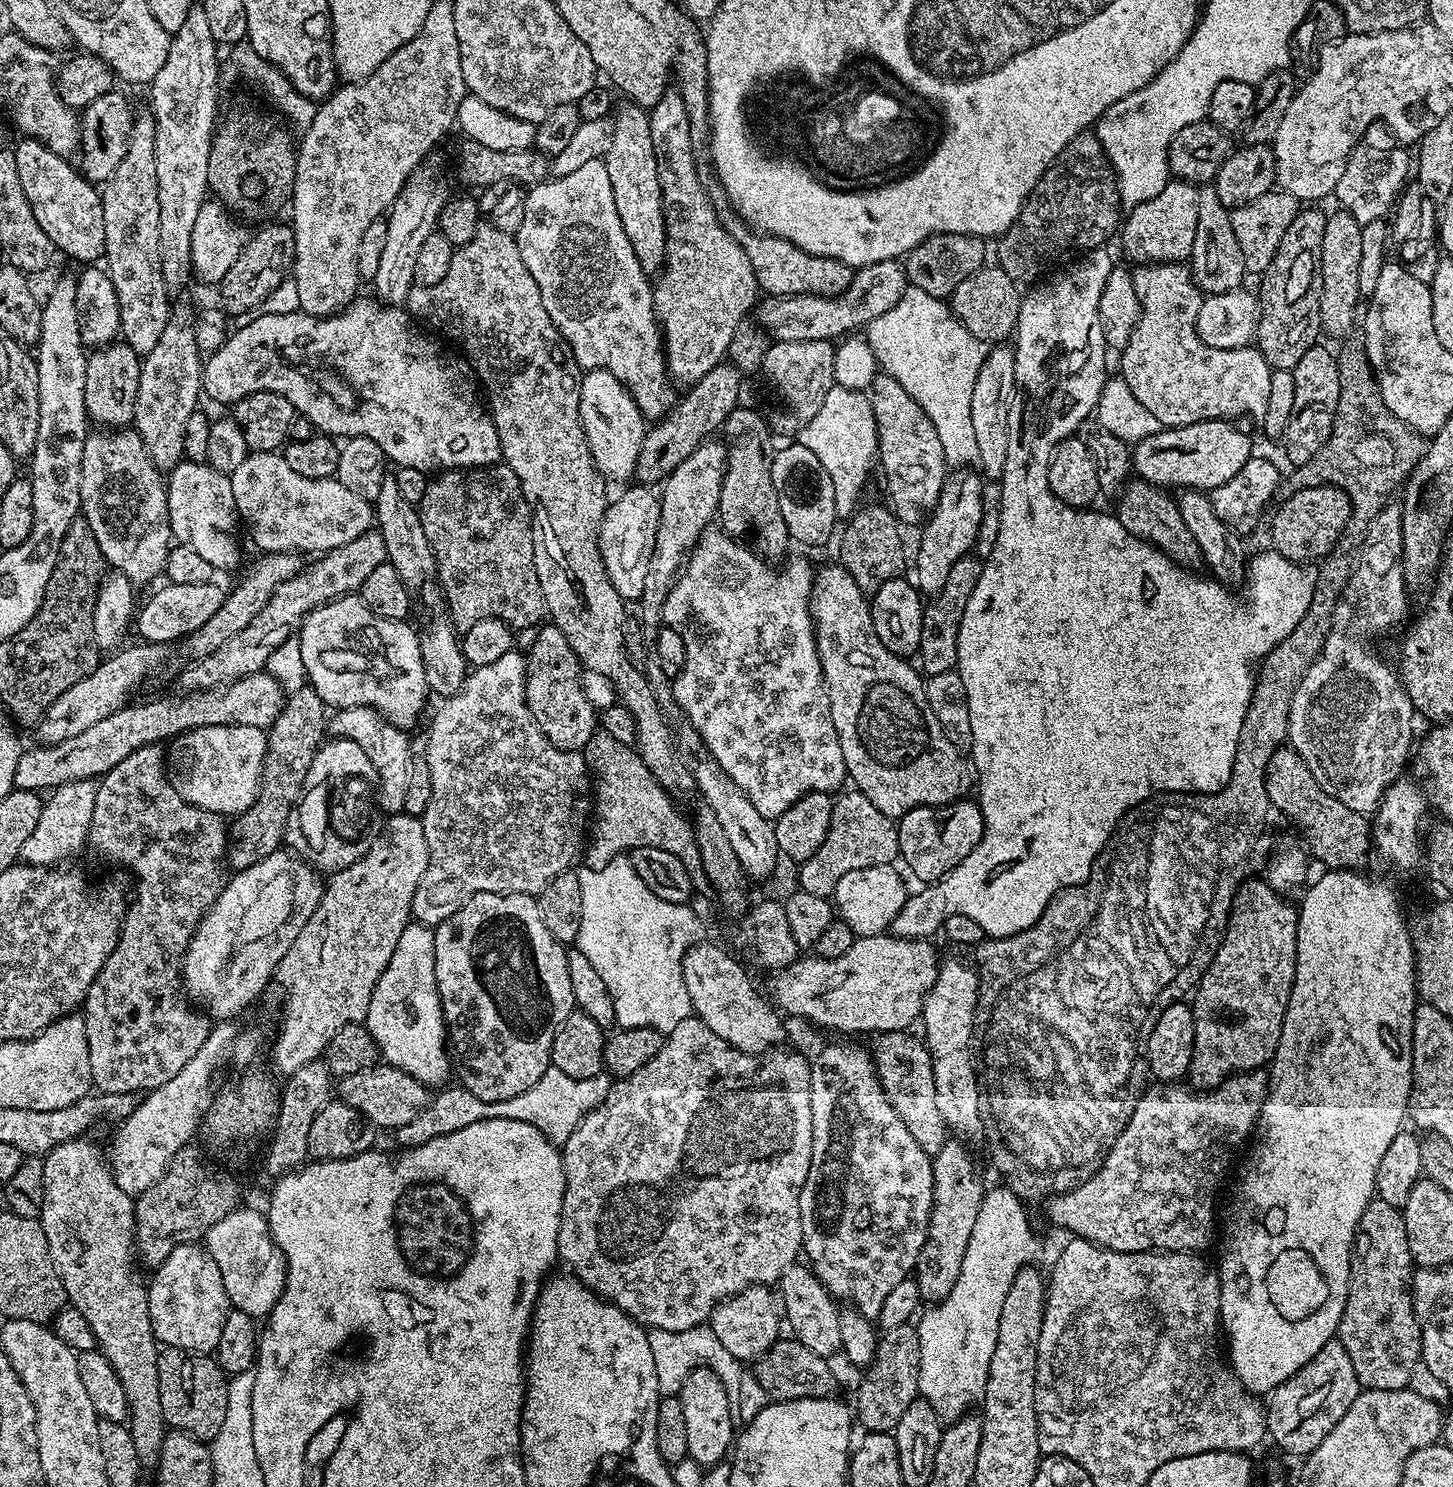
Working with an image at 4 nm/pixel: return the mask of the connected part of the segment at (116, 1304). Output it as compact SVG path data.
M81 1138L79 1140L71 1140L70 1142L62 1142L58 1146L54 1146L54 1150L50 1150L48 1155L43 1157L45 1172L45 1198L42 1202L41 1212L39 1214L39 1222L44 1228L46 1234L46 1242L52 1251L52 1259L56 1261L57 1268L60 1269L64 1278L64 1289L68 1292L68 1298L71 1307L77 1308L79 1312L85 1315L86 1321L90 1324L93 1334L96 1336L96 1342L99 1351L104 1353L104 1357L110 1362L110 1366L114 1366L114 1370L118 1374L118 1378L122 1382L122 1390L124 1391L124 1399L126 1401L127 1411L130 1413L130 1427L132 1437L134 1438L134 1450L138 1450L138 1458L141 1465L155 1465L160 1459L160 1451L164 1445L164 1433L166 1425L164 1423L164 1415L162 1414L162 1402L158 1394L158 1341L156 1335L152 1332L150 1326L150 1306L148 1305L148 1290L146 1287L145 1277L140 1277L141 1269L138 1267L138 1256L134 1251L136 1243L136 1202L133 1197L127 1196L122 1190L122 1186L118 1186L118 1182L114 1178L109 1161L100 1152L96 1152L96 1148L91 1144L91 1139Z

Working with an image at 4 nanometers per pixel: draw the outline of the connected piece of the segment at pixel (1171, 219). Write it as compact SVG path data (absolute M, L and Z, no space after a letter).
M1184 178L1169 179L1168 185L1162 190L1162 194L1154 194L1146 202L1135 205L1132 212L1127 213L1122 227L1118 232L1118 241L1124 247L1124 252L1133 260L1133 265L1146 264L1179 264L1187 261L1192 255L1194 246L1194 234L1198 230L1198 202L1196 201L1197 189L1191 188L1189 181Z

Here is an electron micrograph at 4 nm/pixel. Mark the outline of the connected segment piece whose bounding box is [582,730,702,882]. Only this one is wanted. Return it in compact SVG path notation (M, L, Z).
M597 730L582 751L594 789L594 819L582 852L583 867L602 870L606 862L631 849L658 846L658 850L667 850L686 866L693 882L699 881L702 869L691 819L680 813L679 803L650 774L635 747L618 742L614 734Z

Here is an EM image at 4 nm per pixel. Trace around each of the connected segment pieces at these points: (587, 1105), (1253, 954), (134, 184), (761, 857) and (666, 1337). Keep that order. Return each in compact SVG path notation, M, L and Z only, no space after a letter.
M549 1066L546 1074L526 1090L526 1094L518 1094L518 1098L506 1098L506 1102L482 1102L470 1094L463 1086L445 1087L429 1101L427 1107L420 1112L418 1118L406 1122L406 1126L398 1126L394 1136L401 1149L417 1148L434 1138L442 1138L446 1134L454 1134L454 1130L466 1130L466 1126L474 1126L479 1120L490 1118L514 1118L518 1122L530 1122L530 1126L538 1126L542 1134L553 1144L562 1146L574 1134L582 1118L590 1110L594 1110L608 1097L613 1081L603 1075L579 1080L570 1078L570 1074L562 1074L562 1070Z
M1263 879L1250 880L1241 883L1236 899L1232 902L1228 941L1220 950L1216 964L1212 964L1212 970L1202 974L1200 983L1190 996L1194 1018L1194 1050L1188 1070L1191 1087L1196 1090L1211 1090L1230 1076L1271 1065L1278 1050L1278 1038L1282 1034L1282 1022L1286 1018L1296 977L1298 912Z
M137 111L132 117L130 130L130 146L122 157L118 170L108 180L105 180L100 192L102 202L102 222L106 222L106 246L103 259L108 260L106 276L112 279L111 291L118 294L120 336L123 343L129 344L141 358L150 354L162 338L162 330L166 330L170 319L168 299L170 293L164 275L162 274L162 250L158 238L158 158L155 157L156 119L151 111Z
M703 759L691 765L697 791L699 795L704 795L703 803L710 810L714 810L730 846L734 846L734 854L738 854L738 862L744 867L745 873L753 881L766 879L775 870L776 863L781 863L782 860L775 823L758 814L758 810L754 810L754 802L750 802L750 798L746 798L746 794L742 794L742 790L738 790L738 786L734 786L734 782L728 779L711 759Z
M703 1324L690 1330L668 1331L652 1328L647 1331L650 1351L653 1353L654 1368L657 1371L658 1390L661 1396L675 1396L682 1382L686 1382L693 1369L712 1367L718 1374L718 1382L726 1389L726 1398L730 1398L733 1410L740 1410L744 1404L744 1368L743 1363L734 1358L714 1334L711 1325Z

